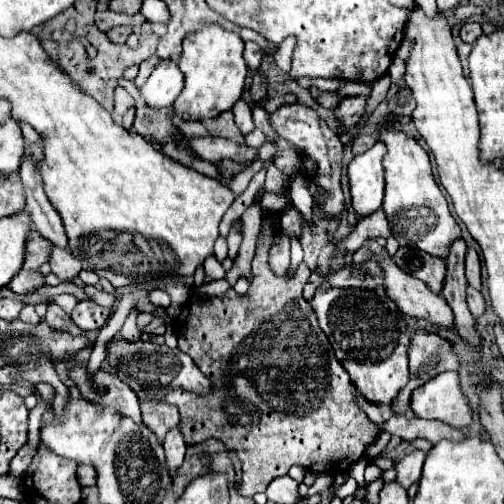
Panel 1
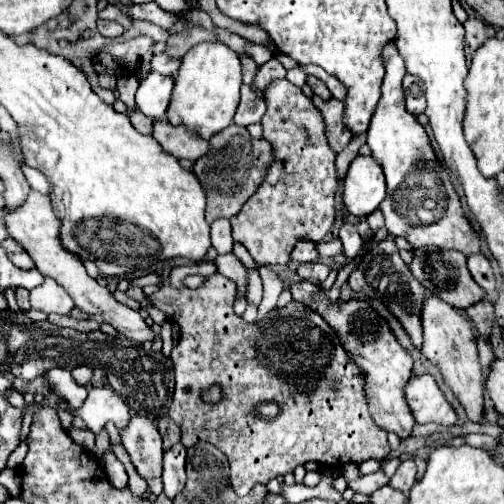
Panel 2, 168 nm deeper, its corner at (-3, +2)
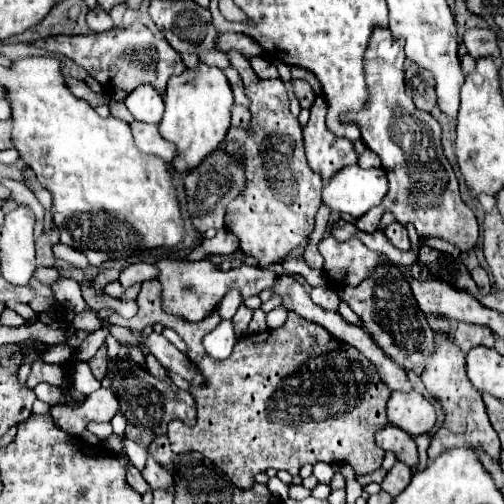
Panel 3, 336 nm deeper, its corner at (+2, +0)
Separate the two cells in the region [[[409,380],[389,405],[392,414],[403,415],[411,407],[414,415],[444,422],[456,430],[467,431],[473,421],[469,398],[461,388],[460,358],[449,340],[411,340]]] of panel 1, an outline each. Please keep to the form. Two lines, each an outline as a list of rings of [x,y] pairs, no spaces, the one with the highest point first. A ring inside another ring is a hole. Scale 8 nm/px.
[[[411,340],[408,370],[409,380],[389,405],[392,414],[403,415],[410,407],[411,395],[436,374],[459,371],[460,358],[449,340]]]
[[[458,371],[442,372],[416,388],[411,395],[414,415],[444,422],[456,430],[467,431],[473,421],[469,398],[461,388]]]

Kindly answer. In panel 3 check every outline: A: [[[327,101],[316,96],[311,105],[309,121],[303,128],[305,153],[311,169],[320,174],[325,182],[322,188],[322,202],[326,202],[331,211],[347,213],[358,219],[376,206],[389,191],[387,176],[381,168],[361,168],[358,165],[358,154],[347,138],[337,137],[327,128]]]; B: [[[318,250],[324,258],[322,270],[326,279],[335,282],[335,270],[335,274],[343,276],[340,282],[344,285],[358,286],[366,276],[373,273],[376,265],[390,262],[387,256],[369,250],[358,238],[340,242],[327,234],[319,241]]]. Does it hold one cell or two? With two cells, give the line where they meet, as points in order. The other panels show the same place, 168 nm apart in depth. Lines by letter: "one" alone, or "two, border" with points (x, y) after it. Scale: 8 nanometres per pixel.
A: two, border (357, 164), (346, 165), (325, 182)
B: one

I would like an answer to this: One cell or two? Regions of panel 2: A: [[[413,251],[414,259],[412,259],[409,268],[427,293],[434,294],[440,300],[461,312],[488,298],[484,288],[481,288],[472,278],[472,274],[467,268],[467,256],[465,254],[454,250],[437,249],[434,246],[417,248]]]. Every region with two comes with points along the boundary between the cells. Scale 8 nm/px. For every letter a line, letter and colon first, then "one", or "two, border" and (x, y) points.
A: one

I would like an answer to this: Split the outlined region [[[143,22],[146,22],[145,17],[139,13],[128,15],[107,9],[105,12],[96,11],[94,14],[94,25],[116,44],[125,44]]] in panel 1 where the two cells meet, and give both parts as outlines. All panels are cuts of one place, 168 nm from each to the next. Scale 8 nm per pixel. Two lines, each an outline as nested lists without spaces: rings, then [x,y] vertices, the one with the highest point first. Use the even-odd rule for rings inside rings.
[[[107,9],[105,12],[96,11],[94,14],[94,25],[96,25],[100,32],[104,32],[104,34],[116,26],[131,25],[137,29],[143,22],[146,22],[145,17],[139,13],[128,15],[111,12],[111,10]]]
[[[131,25],[116,26],[115,28],[108,30],[107,35],[110,41],[116,44],[125,44],[126,40],[136,31]]]

